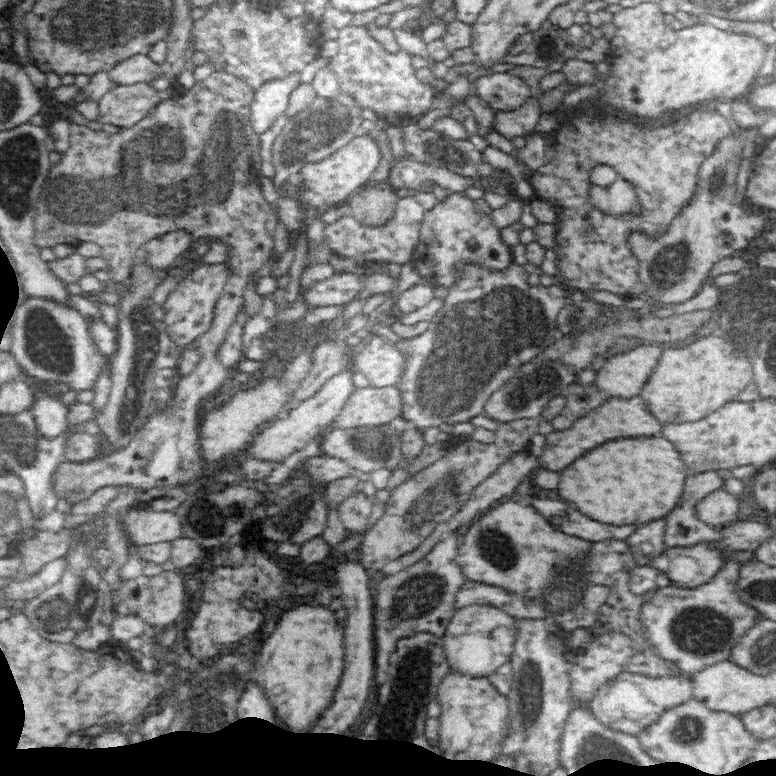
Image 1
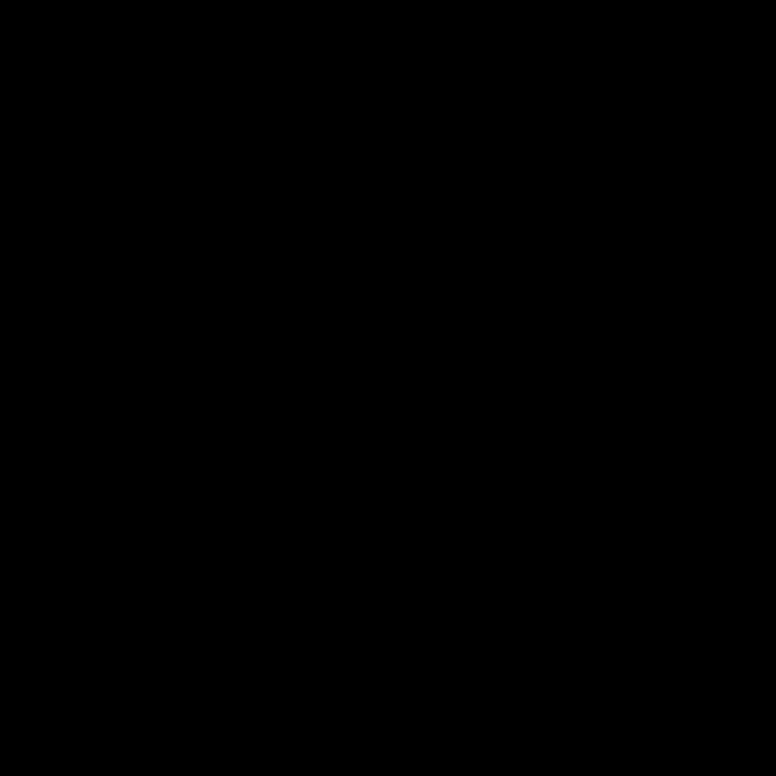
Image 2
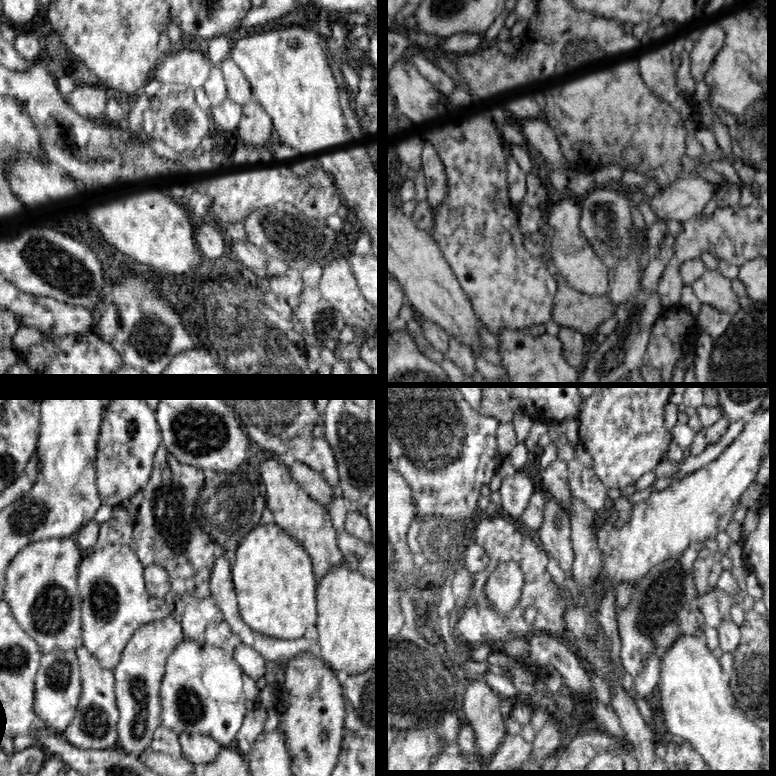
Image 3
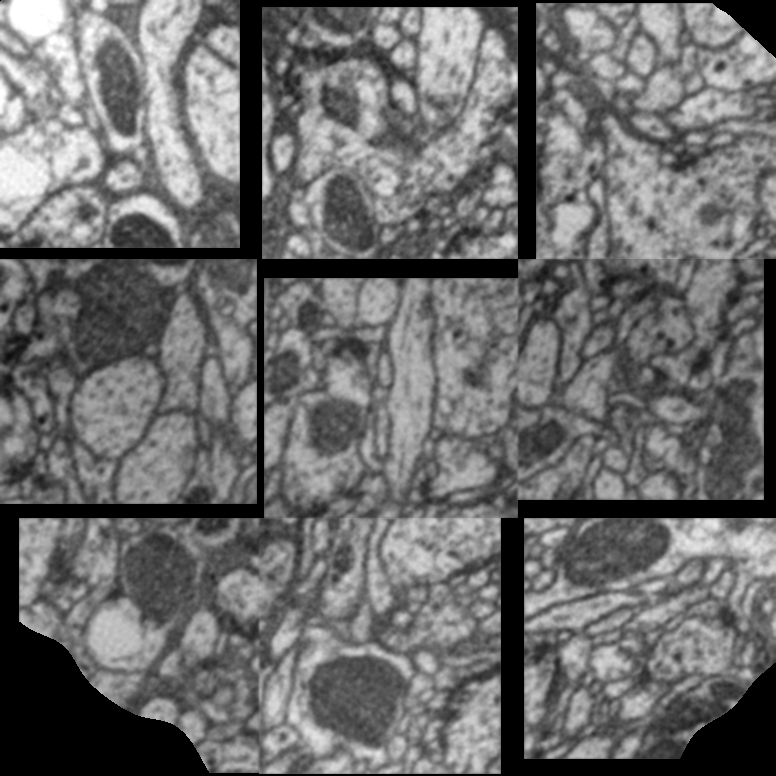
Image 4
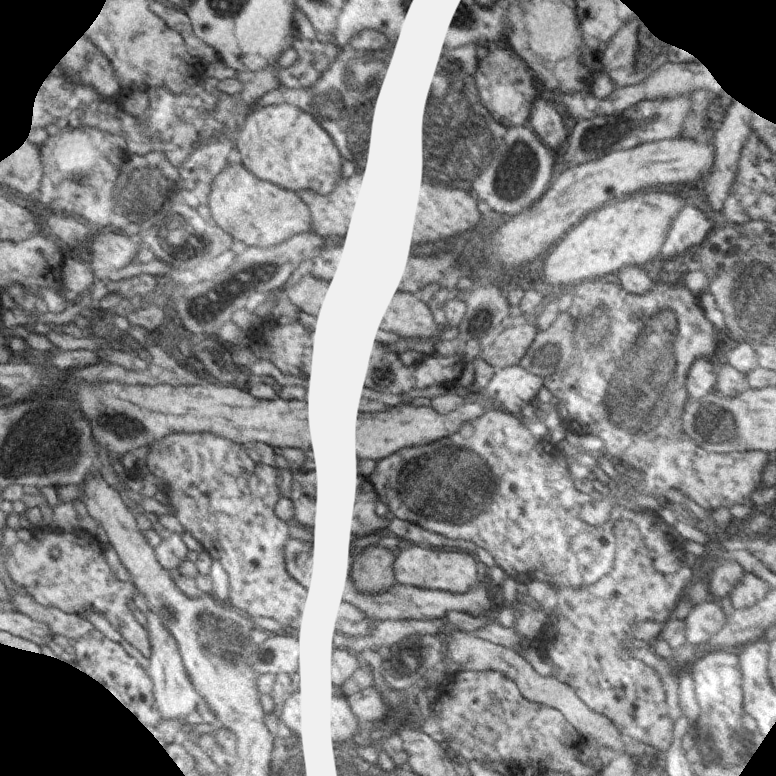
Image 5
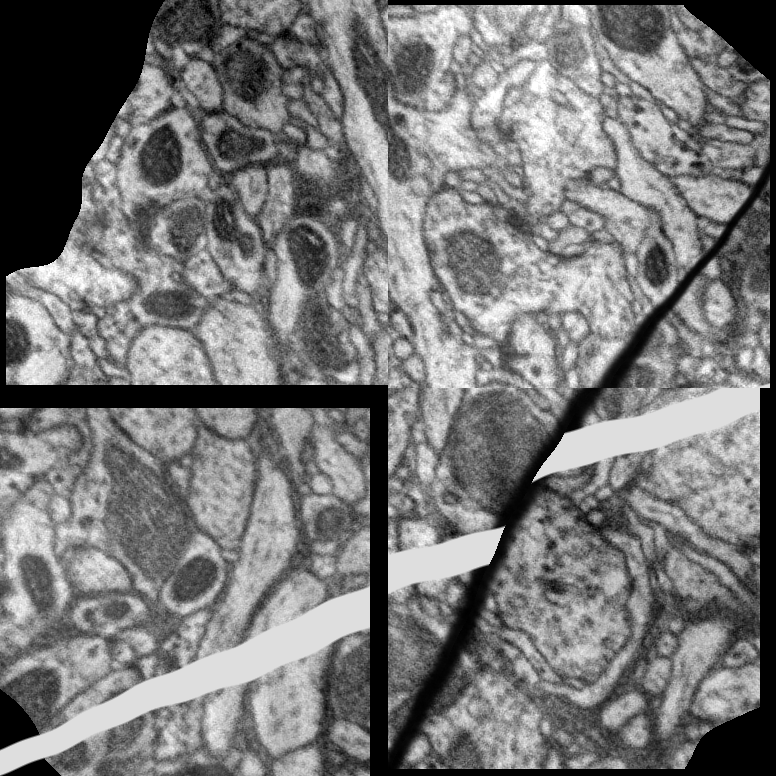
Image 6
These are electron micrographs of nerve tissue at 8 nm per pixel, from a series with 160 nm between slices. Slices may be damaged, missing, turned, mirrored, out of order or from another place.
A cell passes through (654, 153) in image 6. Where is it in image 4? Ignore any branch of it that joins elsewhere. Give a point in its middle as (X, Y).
(609, 662)

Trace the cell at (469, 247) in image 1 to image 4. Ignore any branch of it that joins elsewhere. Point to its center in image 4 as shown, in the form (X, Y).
(461, 466)

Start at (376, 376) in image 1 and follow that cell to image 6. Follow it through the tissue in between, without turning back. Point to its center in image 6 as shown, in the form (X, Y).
(419, 538)

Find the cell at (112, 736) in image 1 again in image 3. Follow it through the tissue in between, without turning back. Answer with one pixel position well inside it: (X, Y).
(19, 0)

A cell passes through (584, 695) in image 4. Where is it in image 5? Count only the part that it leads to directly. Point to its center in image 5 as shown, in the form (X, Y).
(21, 626)

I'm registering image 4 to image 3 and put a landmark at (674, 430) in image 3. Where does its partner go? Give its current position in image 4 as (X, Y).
(483, 574)

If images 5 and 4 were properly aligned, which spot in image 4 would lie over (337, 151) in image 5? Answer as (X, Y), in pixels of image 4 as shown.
(128, 357)

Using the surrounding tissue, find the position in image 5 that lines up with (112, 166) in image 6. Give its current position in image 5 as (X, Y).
(79, 125)

